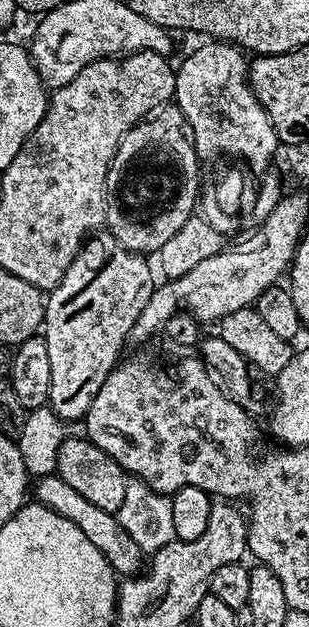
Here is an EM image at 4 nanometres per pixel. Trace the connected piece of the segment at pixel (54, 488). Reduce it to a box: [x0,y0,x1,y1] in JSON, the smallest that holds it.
[34,474,143,578]

